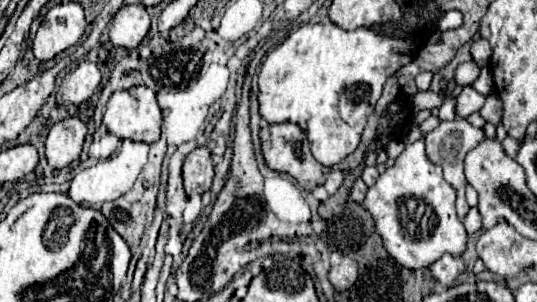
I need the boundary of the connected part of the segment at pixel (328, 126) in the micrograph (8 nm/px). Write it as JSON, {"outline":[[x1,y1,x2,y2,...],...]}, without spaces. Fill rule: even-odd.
{"outline":[[332,22,304,24,272,50,260,68,260,116,268,124,298,124,308,134,316,160,324,166,334,166,358,146,366,118,374,112,386,78,412,62,410,46,412,42,386,38,370,28,346,32],[356,84,364,86,364,94,348,100,346,92]]}

